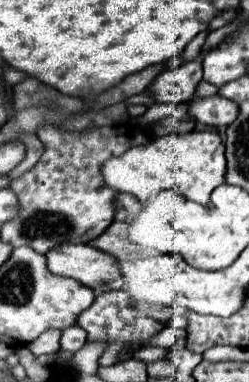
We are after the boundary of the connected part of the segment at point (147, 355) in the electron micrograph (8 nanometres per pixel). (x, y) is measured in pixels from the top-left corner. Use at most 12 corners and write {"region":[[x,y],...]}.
{"region":[[145,346],[134,358],[146,363],[166,358],[168,350]]}

